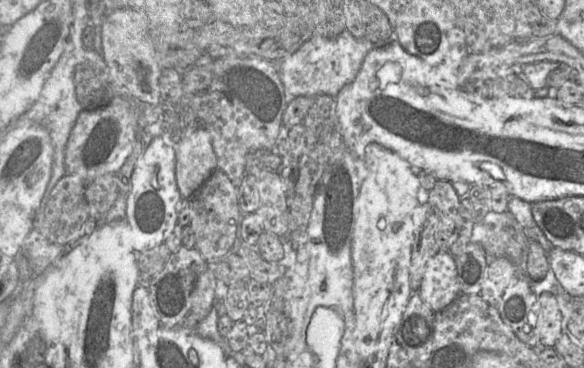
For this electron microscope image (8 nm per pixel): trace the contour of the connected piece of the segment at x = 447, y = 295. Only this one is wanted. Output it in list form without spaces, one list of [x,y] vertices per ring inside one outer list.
[[[449,251],[439,252],[428,261],[418,294],[435,313],[461,294],[455,260]]]

